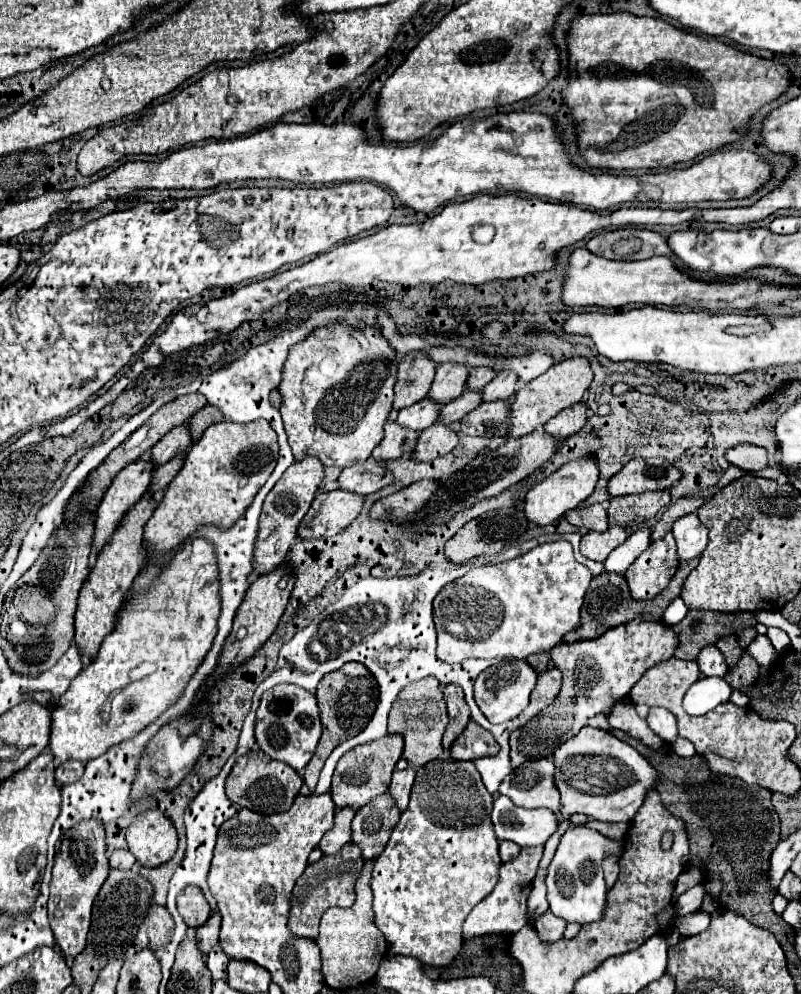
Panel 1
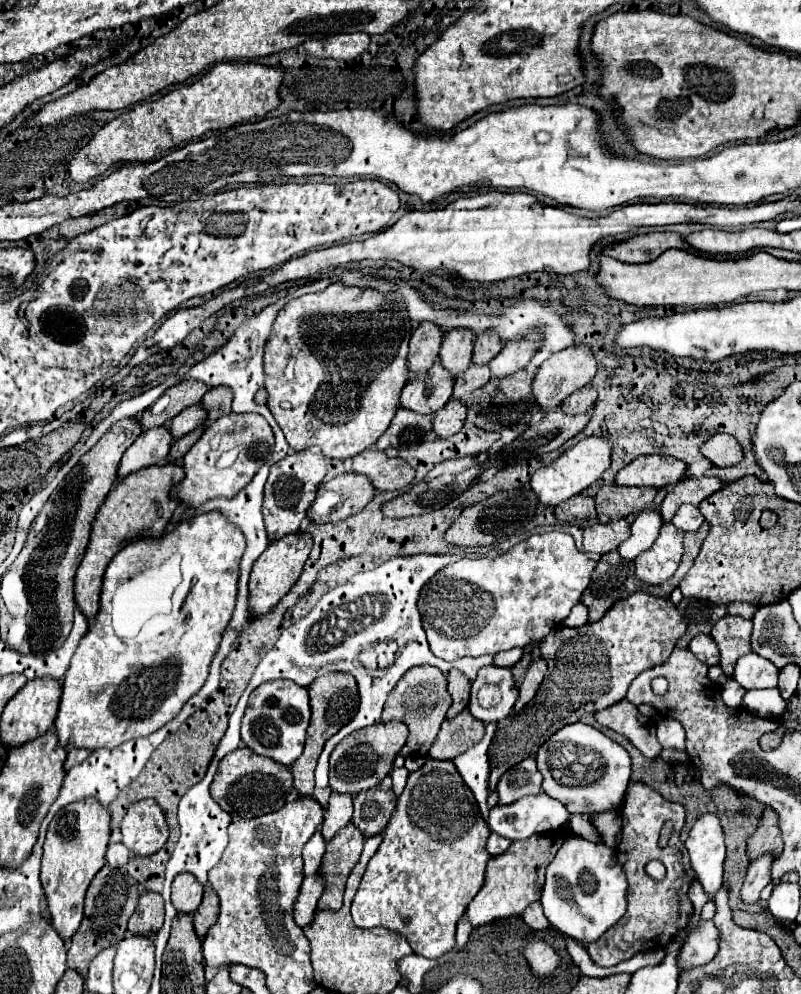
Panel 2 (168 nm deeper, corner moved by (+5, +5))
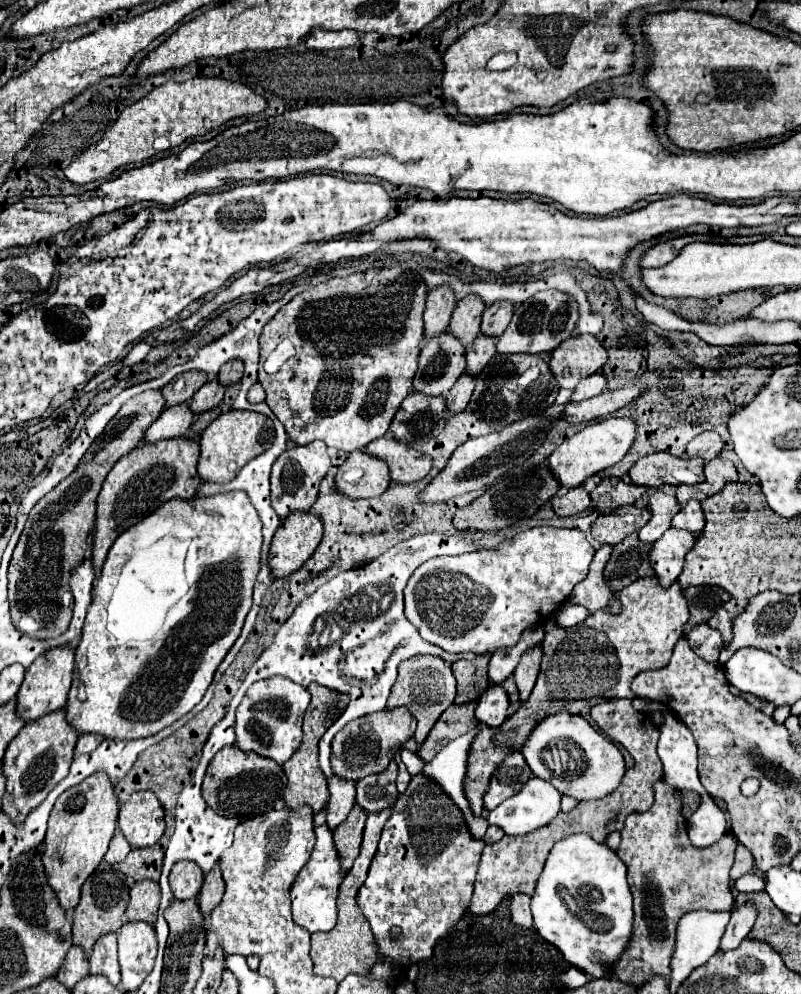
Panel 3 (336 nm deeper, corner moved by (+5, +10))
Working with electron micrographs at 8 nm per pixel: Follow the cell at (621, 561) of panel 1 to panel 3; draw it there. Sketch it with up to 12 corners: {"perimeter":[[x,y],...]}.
{"perimeter":[[656,492],[648,500],[652,518],[638,532],[642,542],[656,542],[680,504]]}

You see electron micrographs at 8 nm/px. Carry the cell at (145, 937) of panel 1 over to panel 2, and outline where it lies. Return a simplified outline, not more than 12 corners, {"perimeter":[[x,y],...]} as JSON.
{"perimeter":[[144,891],[128,931],[152,937],[164,923],[164,899]]}

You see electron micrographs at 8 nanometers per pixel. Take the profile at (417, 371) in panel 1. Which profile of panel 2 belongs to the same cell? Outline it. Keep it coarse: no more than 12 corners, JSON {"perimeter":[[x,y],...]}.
{"perimeter":[[420,323],[410,339],[408,369],[428,371],[440,353],[444,331]]}

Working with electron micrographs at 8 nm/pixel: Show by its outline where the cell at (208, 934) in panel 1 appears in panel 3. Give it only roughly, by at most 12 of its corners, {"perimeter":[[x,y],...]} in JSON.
{"perimeter":[[214,866],[198,894],[204,918],[222,902],[224,880]]}

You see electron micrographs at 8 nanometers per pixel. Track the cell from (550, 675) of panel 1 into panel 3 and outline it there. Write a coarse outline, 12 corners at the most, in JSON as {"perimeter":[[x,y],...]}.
{"perimeter":[[534,646],[514,670],[522,702],[536,684],[542,648]]}

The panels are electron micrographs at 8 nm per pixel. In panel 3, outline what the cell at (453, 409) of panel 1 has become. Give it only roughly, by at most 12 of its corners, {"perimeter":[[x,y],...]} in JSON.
{"perimeter":[[478,336],[466,350],[466,374],[478,376],[494,356],[492,338]]}

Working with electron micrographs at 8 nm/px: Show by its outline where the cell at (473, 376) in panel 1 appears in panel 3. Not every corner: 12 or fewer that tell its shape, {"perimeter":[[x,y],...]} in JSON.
{"perimeter":[[496,302],[482,314],[482,334],[498,338],[514,306]]}

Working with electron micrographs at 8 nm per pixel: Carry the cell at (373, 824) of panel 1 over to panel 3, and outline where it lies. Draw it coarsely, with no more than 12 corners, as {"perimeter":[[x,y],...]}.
{"perimeter":[[398,766],[356,782],[356,804],[368,814],[392,808]]}

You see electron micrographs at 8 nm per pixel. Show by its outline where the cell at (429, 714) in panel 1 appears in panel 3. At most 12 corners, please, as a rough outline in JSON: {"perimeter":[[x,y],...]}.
{"perimeter":[[436,656],[398,666],[386,706],[418,720],[420,746],[454,702],[456,680]]}

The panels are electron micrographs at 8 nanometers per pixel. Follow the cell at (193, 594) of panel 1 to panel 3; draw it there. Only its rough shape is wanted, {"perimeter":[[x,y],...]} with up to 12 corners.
{"perimeter":[[244,492],[112,544],[66,720],[146,738],[190,712],[260,570]]}

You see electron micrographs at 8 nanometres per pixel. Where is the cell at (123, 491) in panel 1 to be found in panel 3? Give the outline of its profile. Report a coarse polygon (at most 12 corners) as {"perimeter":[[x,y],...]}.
{"perimeter":[[188,404],[166,408],[144,444],[180,438],[192,426]]}

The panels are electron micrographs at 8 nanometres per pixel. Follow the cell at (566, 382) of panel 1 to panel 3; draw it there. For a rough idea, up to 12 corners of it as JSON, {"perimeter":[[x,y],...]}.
{"perimeter":[[596,336],[564,340],[548,364],[560,388],[574,390],[608,354]]}

